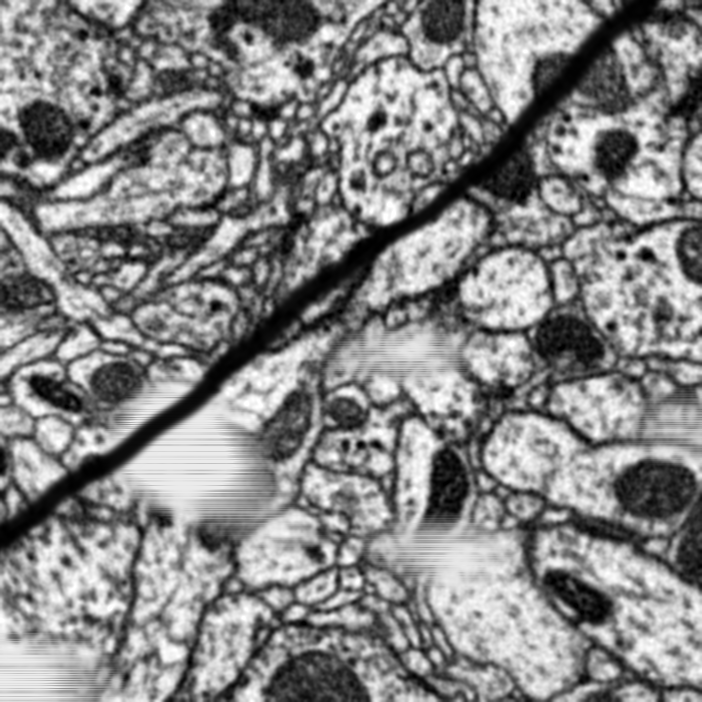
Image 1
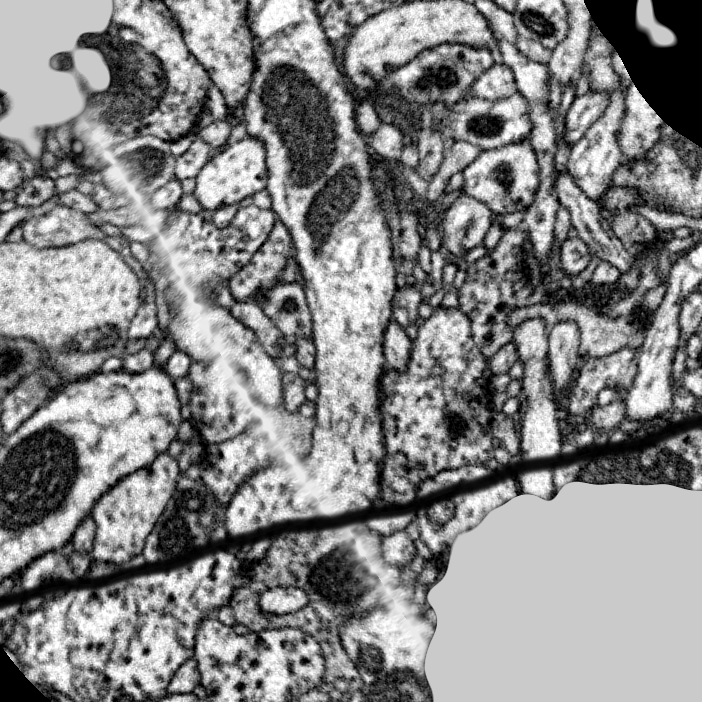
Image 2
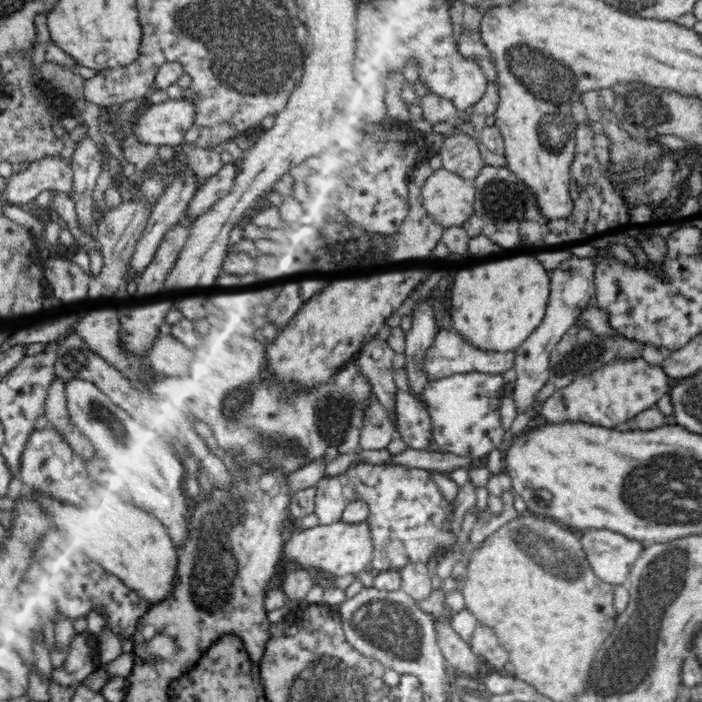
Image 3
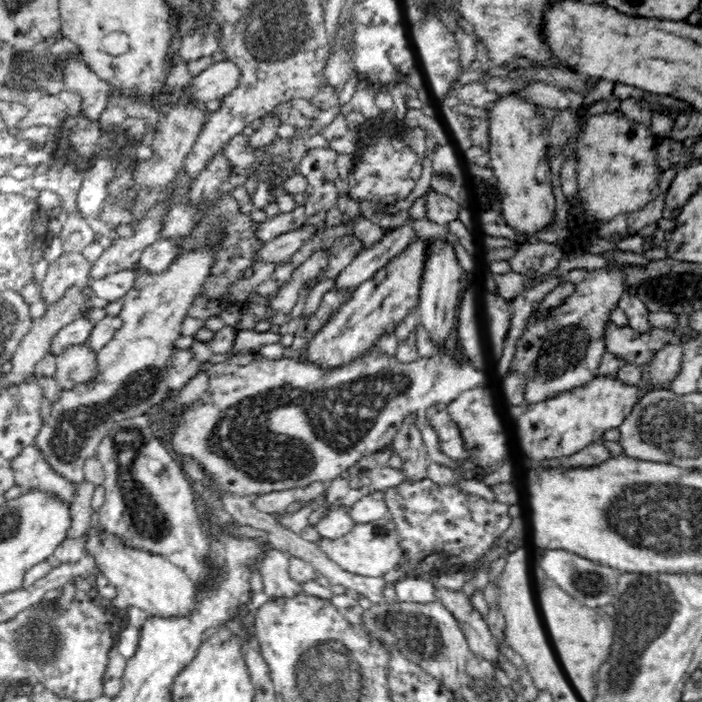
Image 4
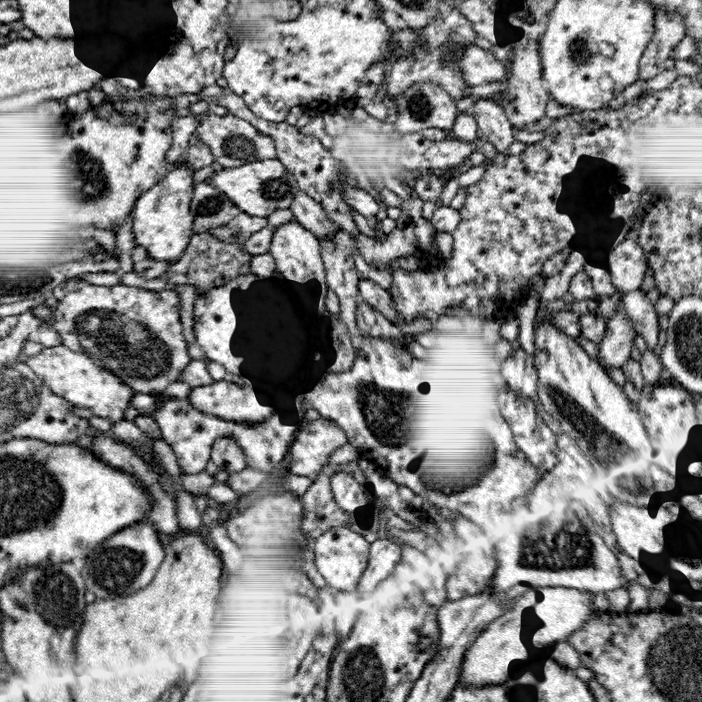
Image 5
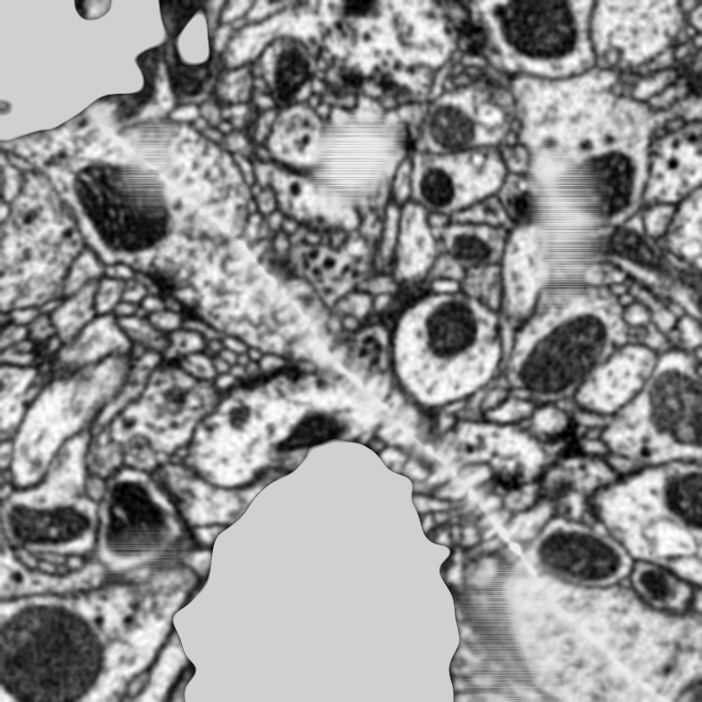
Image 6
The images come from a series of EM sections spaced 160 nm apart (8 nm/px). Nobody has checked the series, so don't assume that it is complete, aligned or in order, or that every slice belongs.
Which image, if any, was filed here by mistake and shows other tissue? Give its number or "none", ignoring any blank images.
none

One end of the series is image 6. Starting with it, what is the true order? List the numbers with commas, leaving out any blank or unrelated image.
6, 5, 4, 3, 2, 1

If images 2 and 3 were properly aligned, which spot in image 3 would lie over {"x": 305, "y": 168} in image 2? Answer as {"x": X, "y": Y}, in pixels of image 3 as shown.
{"x": 255, "y": 499}

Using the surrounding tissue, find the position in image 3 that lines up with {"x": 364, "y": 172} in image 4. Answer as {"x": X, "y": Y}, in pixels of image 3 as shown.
{"x": 349, "y": 194}

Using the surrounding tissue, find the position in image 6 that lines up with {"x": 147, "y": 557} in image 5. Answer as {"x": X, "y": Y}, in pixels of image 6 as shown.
{"x": 556, "y": 548}

